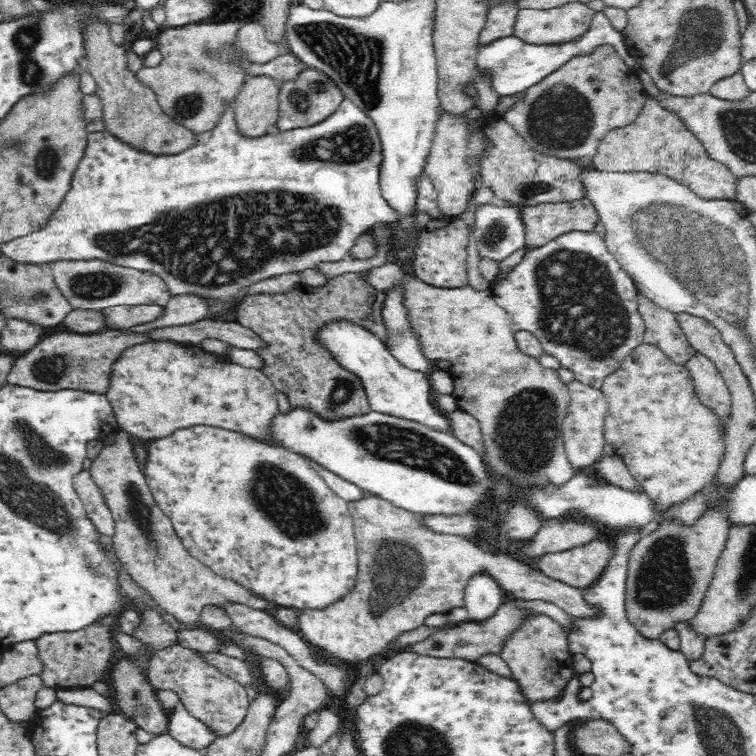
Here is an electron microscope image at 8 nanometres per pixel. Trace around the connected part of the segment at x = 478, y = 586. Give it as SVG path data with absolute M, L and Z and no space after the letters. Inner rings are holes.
M474 572L465 586L466 609L469 619L483 621L490 618L502 605L504 589L498 582L484 572Z

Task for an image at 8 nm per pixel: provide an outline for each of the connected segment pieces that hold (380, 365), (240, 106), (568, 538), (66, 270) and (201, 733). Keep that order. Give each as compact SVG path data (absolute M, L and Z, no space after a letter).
M332 325L322 332L324 343L336 357L362 378L369 400L369 410L405 421L417 422L434 432L453 434L447 413L438 406L436 393L426 374L405 367L384 345L371 334L351 325Z
M267 76L246 78L233 99L233 119L238 136L242 138L258 138L268 135L268 128L277 124L279 106L277 94L279 93L279 81Z
M552 521L544 523L533 537L522 542L516 552L516 561L530 566L546 554L580 546L589 540L602 538L592 525L580 525L576 521Z
M104 260L58 262L52 265L52 277L74 309L106 310L120 306L162 306L172 300L171 287L158 275L117 266Z
M179 703L174 714L169 716L168 736L178 742L178 745L190 750L203 750L216 737L208 733L202 723L192 718Z

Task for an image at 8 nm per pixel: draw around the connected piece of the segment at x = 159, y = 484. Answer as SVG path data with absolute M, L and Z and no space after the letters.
M198 425L176 429L164 438L148 442L145 447L148 452L145 474L150 489L158 501L158 506L171 519L184 548L210 572L243 586L252 594L268 602L301 610L328 606L328 603L334 602L349 591L353 585L353 578L356 576L354 520L351 518L351 511L348 510L348 501L340 498L328 486L322 472L317 471L309 461L270 442L214 426Z

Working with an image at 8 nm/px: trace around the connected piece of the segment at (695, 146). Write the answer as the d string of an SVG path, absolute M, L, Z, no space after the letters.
M646 93L634 120L612 129L600 140L592 166L606 172L662 174L688 187L700 198L735 200L735 176L728 165L710 157L704 143L688 128L680 114L662 105L652 93Z

